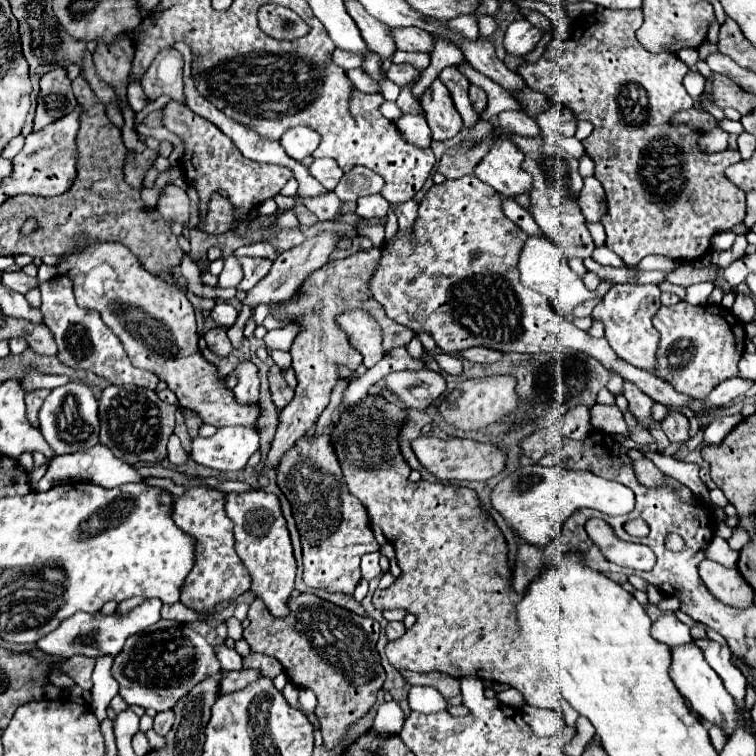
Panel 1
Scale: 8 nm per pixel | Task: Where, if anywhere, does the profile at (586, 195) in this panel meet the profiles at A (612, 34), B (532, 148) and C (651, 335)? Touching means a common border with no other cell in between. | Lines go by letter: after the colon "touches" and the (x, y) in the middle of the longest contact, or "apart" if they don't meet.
A: touches (604, 194)
B: touches (578, 203)
C: apart

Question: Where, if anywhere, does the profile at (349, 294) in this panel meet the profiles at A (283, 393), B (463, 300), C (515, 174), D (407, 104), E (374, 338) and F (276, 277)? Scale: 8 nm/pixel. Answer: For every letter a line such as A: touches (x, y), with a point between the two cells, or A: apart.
A: touches (290, 401)
B: touches (379, 302)
C: apart
D: apart
E: touches (347, 338)
F: touches (310, 275)

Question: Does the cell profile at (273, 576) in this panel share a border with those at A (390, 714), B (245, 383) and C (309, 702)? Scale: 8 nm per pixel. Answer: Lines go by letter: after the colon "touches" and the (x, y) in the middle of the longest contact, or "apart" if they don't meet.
A: apart
B: apart
C: apart

